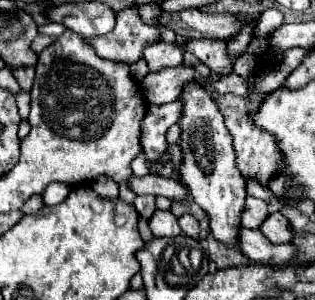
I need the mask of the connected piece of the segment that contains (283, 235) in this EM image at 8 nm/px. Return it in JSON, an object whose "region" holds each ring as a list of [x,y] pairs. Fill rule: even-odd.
{"region":[[[280,212],[270,214],[264,224],[260,226],[260,232],[272,242],[272,244],[286,244],[292,242],[292,230],[288,224],[288,218],[282,216]]]}

